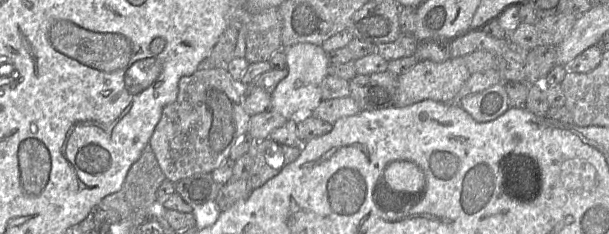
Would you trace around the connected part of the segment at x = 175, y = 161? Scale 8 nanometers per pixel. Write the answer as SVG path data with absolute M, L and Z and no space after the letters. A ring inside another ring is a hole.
M225 68L201 69L180 78L177 99L164 107L149 141L166 179L175 183L194 174L211 173L229 158L237 140L248 134L251 116L243 107L244 99L233 88L230 74Z

